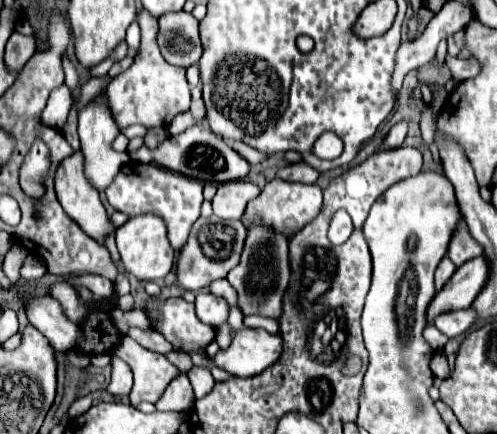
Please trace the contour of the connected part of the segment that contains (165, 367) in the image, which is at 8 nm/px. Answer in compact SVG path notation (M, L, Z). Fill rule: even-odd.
M122 337L122 341L114 347L114 355L124 359L134 373L134 387L130 391L132 403L156 403L162 397L164 387L180 375L178 367L174 367L164 355L144 349L130 337Z

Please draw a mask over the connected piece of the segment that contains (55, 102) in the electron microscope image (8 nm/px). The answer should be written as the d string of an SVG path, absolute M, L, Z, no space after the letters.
M60 85L58 89L54 89L50 93L48 103L46 103L44 111L40 113L40 123L60 129L66 123L70 107L72 107L72 93L66 85Z

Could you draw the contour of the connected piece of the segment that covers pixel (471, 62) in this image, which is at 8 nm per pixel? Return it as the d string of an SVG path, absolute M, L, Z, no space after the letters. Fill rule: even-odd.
M456 57L456 59L450 59L448 67L450 67L452 77L456 81L464 81L464 79L476 77L480 73L480 63L474 57Z

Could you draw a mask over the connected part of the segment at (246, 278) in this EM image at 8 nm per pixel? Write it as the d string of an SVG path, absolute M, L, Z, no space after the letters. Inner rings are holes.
M260 225L252 227L246 237L242 261L228 273L226 279L238 291L238 305L244 315L264 315L278 319L282 313L282 293L290 281L288 237L272 233Z

